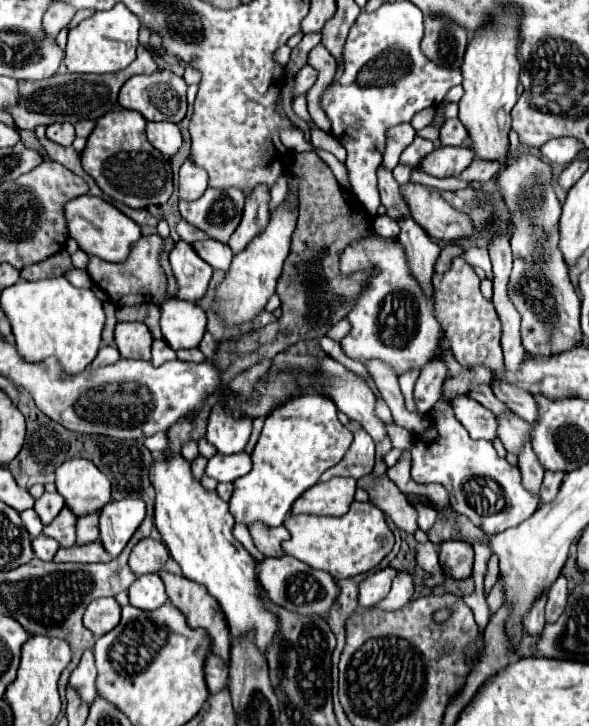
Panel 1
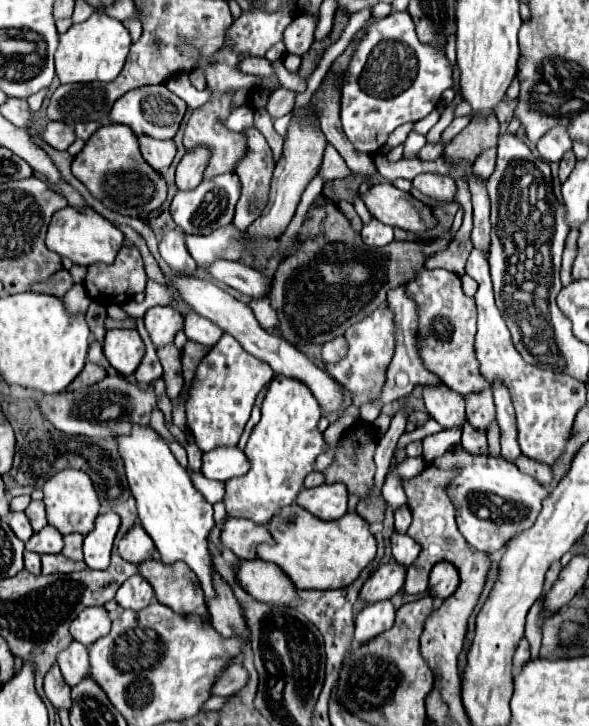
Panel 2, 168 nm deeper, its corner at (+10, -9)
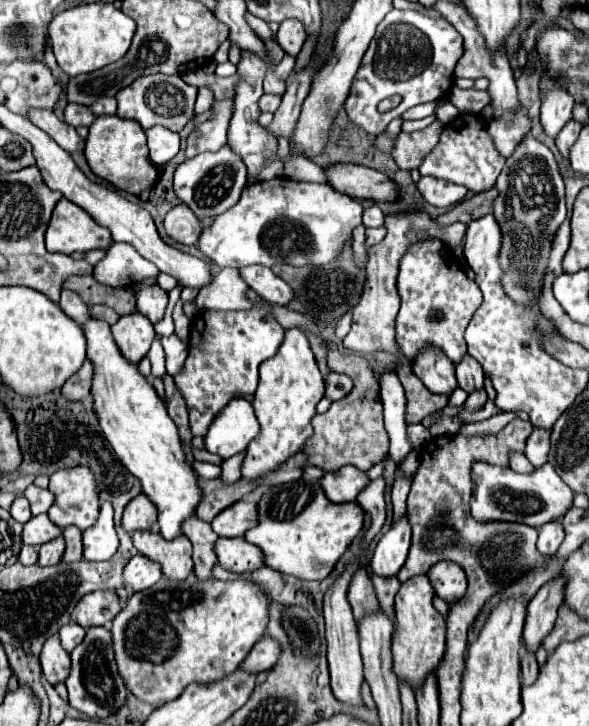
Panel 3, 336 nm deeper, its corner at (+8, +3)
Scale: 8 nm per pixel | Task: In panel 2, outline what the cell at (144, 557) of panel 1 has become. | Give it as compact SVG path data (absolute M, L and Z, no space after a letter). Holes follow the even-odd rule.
M133 524L119 542L119 554L131 564L139 564L141 560L155 556L155 544L141 524Z

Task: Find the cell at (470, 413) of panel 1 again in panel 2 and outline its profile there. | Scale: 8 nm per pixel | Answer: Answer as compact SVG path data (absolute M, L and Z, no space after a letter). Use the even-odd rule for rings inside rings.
M427 384L423 386L425 408L439 424L445 428L465 424L465 400L459 392L453 392L445 384Z

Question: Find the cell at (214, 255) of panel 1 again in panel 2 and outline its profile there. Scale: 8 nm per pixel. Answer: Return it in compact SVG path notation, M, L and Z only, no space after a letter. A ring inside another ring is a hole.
M217 260L217 264L211 264L207 268L211 272L211 276L227 286L231 286L233 290L251 296L251 298L265 298L269 294L271 288L271 278L267 278L265 274L239 264L239 262L231 262L231 260Z

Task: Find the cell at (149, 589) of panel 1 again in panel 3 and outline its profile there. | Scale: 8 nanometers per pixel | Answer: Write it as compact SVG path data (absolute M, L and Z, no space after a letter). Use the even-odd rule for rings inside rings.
M137 554L123 570L123 584L127 590L141 592L151 588L159 578L161 578L161 568L159 564L151 562L149 558Z

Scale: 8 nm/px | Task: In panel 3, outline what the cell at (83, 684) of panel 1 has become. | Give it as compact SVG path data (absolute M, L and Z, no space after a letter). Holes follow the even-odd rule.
M71 622L71 624L67 624L67 626L63 626L59 630L61 644L63 644L63 648L67 652L71 652L75 646L79 646L83 642L83 636L85 636L85 630L79 624L75 624L75 622Z

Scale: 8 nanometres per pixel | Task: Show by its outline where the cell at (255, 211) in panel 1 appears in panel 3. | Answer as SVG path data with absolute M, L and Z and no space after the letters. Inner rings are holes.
M241 52L241 62L237 66L237 72L241 76L237 88L235 88L235 110L233 110L233 118L229 124L229 132L227 132L227 146L241 156L241 160L247 166L247 176L253 182L265 182L271 178L279 178L283 176L283 162L275 156L277 154L277 138L271 136L271 132L267 132L265 126L261 126L257 122L261 108L259 108L259 98L265 94L263 92L263 74L265 74L265 64L249 52Z

